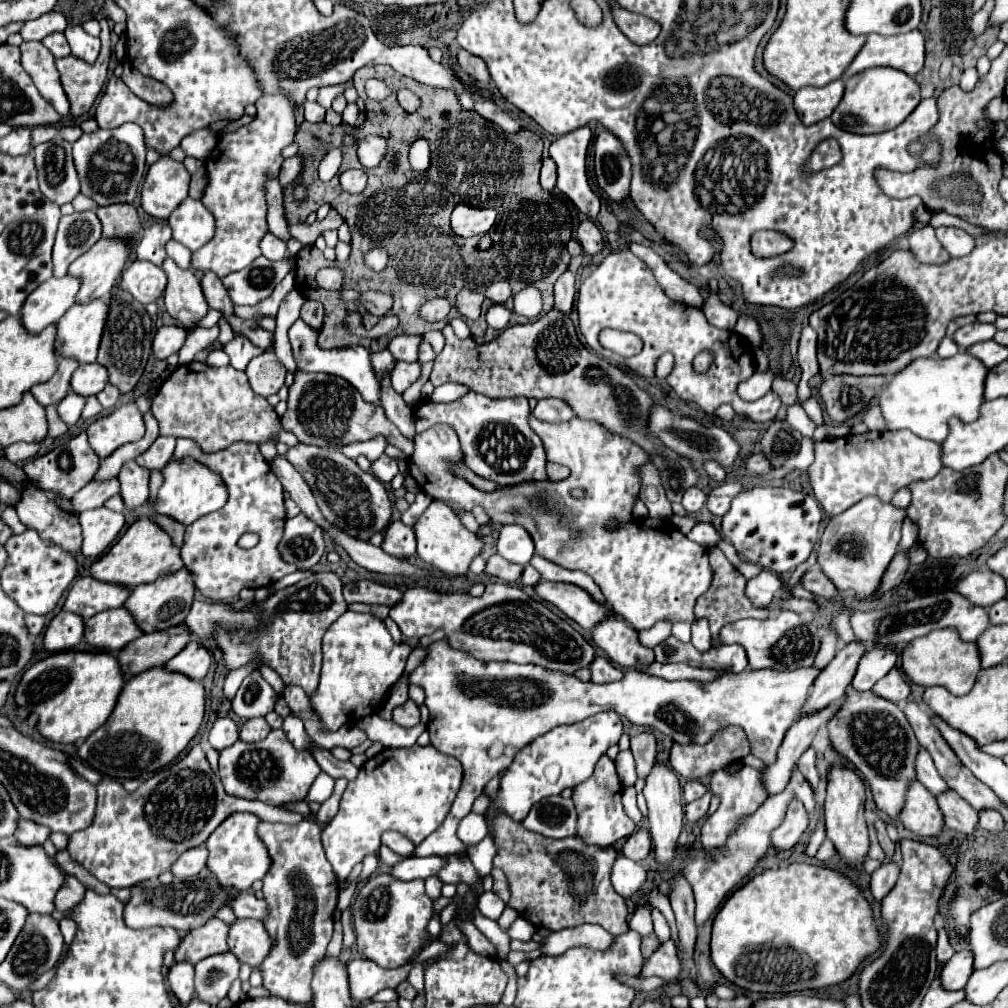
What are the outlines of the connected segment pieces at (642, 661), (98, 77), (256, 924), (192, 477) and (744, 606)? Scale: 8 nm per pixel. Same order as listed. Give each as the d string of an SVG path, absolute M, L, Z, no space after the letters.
M621 616L609 618L591 630L593 642L621 668L637 668L655 661L654 651L637 640L637 632Z
M101 32L99 38L101 56L95 64L87 64L73 56L59 58L55 62L57 70L61 74L63 90L71 104L71 116L81 116L81 114L89 112L97 94L103 88L103 82L107 80L109 56L113 52L110 32Z
M237 918L229 924L229 950L239 958L239 962L257 966L271 950L271 938L267 936L259 920Z
M195 458L171 460L161 470L161 474L163 474L163 484L157 494L155 510L179 520L185 526L189 526L191 522L195 522L197 518L201 518L205 514L211 514L211 512L223 508L227 502L229 492L227 492L225 482L221 482L221 476L213 474L213 470L201 466L201 462L197 462Z
M711 548L709 550L709 564L713 566L713 572L715 572L715 578L713 578L713 584L711 588L697 600L697 606L695 606L695 614L699 618L705 618L709 622L709 628L711 628L711 644L713 648L721 646L721 640L719 640L719 632L723 626L727 626L729 622L735 622L735 620L741 620L741 618L759 618L759 620L765 620L769 618L769 610L759 610L755 608L749 598L745 596L745 578L741 572L737 572L731 562L725 558L725 554L719 550L719 548Z

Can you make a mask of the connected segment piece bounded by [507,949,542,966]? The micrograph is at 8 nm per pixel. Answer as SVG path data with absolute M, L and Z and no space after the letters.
M536 949L532 952L525 953L525 952L509 952L509 956L507 956L507 962L511 964L511 966L517 966L519 962L523 962L523 960L534 960L542 956L540 950Z

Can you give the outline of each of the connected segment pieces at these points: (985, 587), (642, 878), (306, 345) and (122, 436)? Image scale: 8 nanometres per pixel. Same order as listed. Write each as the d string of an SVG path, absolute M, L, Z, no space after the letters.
M991 570L973 572L965 576L955 590L977 606L993 606L1005 598L1005 578L993 574Z
M619 856L611 872L611 882L619 896L623 896L625 900L635 900L639 898L639 892L647 882L647 870L641 862Z
M297 320L289 328L289 340L293 346L293 356L297 362L297 370L301 372L325 372L325 374L335 374L351 382L359 394L365 398L365 402L381 404L381 382L377 378L377 372L371 366L371 354L361 348L361 346L349 346L349 348L333 348L333 350L321 350L315 344L315 330L307 326L303 320Z
M135 402L117 406L111 414L97 418L89 424L89 444L99 458L109 456L113 450L127 442L135 442L145 434L143 414Z

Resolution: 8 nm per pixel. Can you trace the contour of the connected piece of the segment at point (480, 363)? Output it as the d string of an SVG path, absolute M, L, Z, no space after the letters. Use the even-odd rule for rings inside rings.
M551 310L541 320L511 326L489 344L477 344L471 338L459 340L451 326L443 328L443 336L445 348L437 354L431 372L433 386L455 382L489 398L561 398L571 406L577 418L597 422L611 434L629 438L633 444L641 446L649 454L649 462L653 462L653 466L661 472L661 484L671 502L681 502L683 492L697 486L697 466L693 466L693 462L685 462L681 454L673 454L673 450L661 446L661 442L649 434L649 416L655 406L651 396L615 364L589 352L579 342L571 318L559 310ZM567 362L577 364L567 372Z

